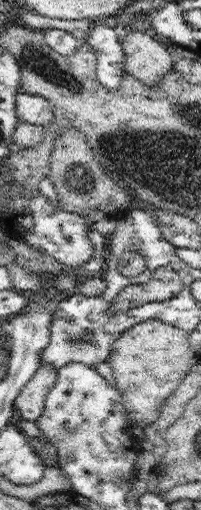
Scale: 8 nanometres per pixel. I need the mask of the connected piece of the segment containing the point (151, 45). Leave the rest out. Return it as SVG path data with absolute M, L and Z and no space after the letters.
M133 29L122 41L125 52L125 70L134 78L141 80L146 86L156 86L165 74L173 70L175 58L168 53L168 48L157 41L148 29Z

